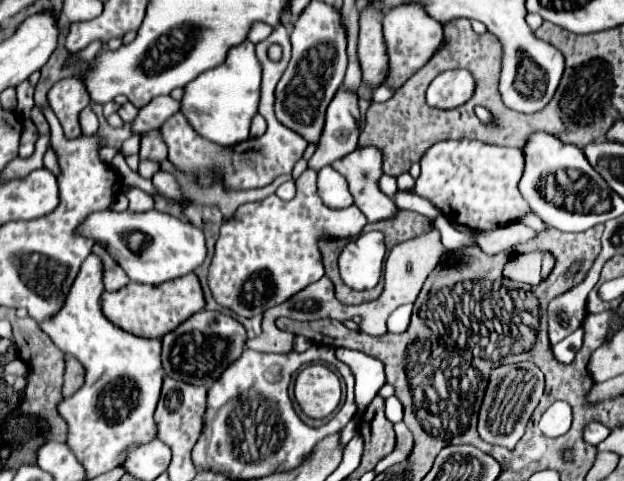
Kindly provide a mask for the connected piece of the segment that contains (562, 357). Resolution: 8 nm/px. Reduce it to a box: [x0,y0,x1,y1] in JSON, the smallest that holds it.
[550,326,584,364]

